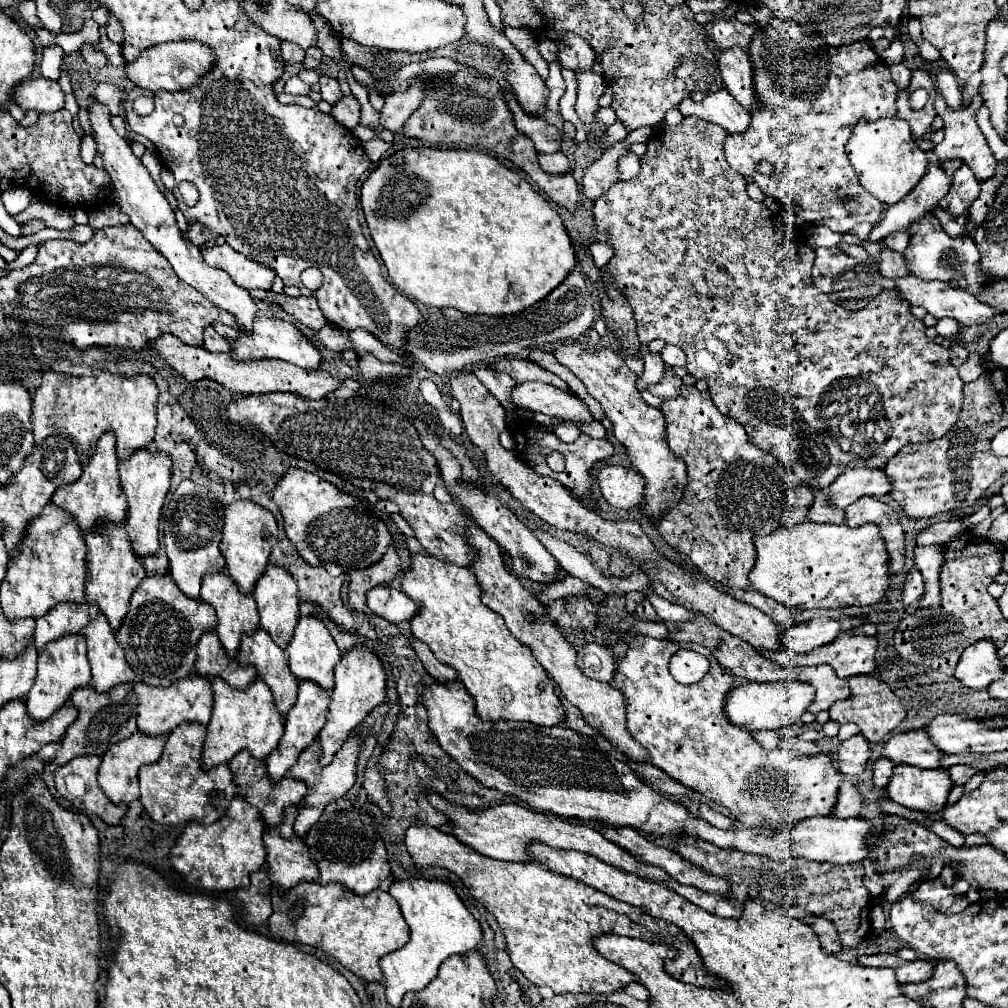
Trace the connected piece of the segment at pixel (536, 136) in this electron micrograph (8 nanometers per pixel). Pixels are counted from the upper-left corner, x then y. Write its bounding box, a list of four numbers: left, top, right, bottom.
[504,90,560,152]

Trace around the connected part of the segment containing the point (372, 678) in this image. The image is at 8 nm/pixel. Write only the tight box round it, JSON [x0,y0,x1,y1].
[320,644,386,764]

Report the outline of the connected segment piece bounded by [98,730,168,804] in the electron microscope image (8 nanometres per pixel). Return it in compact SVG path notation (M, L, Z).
M136 730L124 742L110 746L108 752L102 756L102 766L100 766L100 772L98 772L98 784L100 784L102 792L116 804L120 804L120 802L130 804L132 800L136 800L138 798L138 770L140 770L140 766L154 764L160 758L164 744L166 744L166 738L168 738L168 734L150 736L150 734Z

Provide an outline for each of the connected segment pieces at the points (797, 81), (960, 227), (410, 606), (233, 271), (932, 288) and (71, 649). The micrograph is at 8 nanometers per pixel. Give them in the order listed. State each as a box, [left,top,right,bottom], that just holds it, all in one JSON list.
[[724,16,898,234],[932,210,968,238],[368,586,420,624],[202,246,276,290],[896,276,998,326],[26,634,90,722]]

